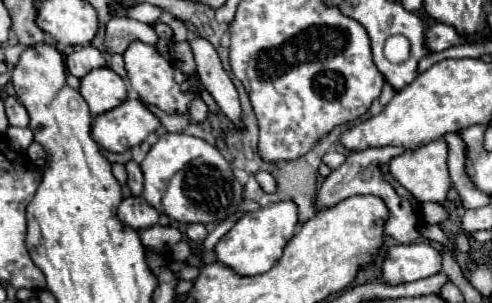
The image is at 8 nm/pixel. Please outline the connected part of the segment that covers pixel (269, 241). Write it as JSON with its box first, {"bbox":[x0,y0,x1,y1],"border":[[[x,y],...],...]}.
{"bbox":[217,201,297,275],"border":[[[293,201],[271,203],[259,211],[247,213],[217,245],[217,259],[235,269],[239,275],[261,275],[269,271],[283,255],[289,239],[293,239],[297,227],[297,205]]]}

